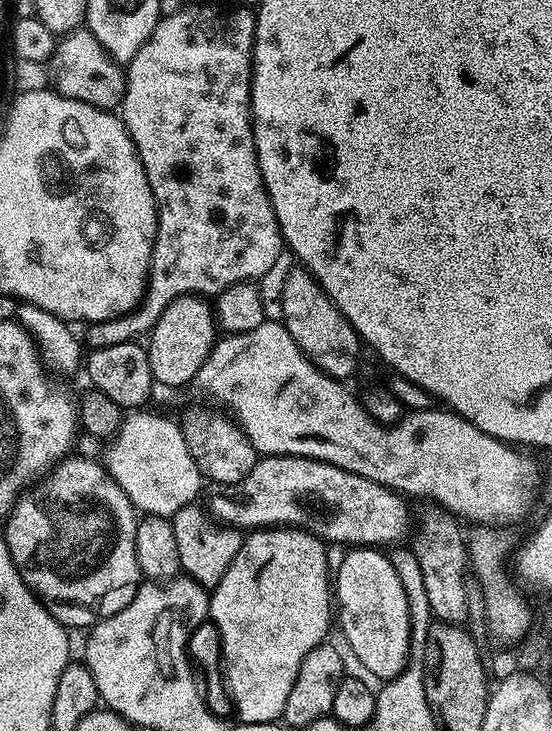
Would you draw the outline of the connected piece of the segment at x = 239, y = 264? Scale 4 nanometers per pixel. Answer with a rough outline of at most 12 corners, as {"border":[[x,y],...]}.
{"border":[[188,2],[118,112],[158,226],[139,308],[259,281],[285,251],[252,133],[251,7]]}

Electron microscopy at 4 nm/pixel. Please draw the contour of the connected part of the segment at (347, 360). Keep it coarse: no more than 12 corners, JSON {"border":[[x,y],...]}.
{"border":[[303,266],[282,289],[284,328],[311,364],[351,381],[362,341]]}

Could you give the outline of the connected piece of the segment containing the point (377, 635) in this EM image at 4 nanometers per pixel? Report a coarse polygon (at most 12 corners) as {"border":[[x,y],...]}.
{"border":[[345,551],[334,604],[380,682],[408,663],[410,614],[383,551]]}

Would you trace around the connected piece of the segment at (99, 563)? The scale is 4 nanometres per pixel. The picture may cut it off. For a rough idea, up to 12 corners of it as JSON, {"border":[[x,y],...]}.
{"border":[[72,454],[2,539],[65,629],[141,579],[136,507]]}

